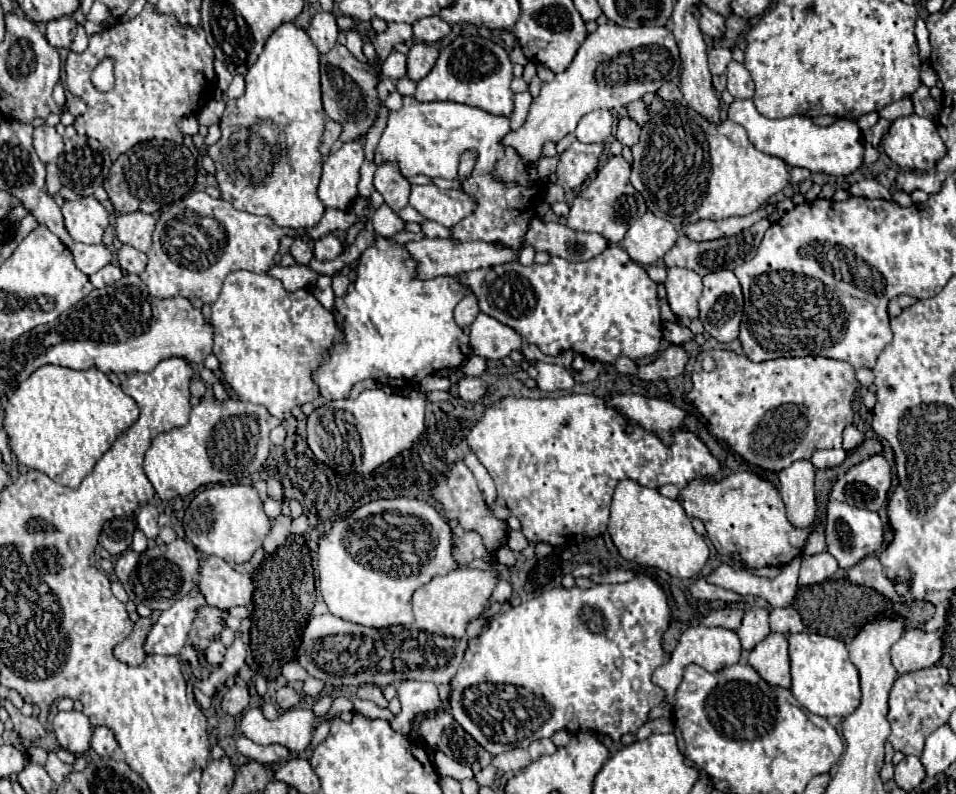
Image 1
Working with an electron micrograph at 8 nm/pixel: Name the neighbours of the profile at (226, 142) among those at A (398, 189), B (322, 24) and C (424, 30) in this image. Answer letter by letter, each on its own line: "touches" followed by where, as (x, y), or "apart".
A: apart
B: touches (312, 42)
C: apart

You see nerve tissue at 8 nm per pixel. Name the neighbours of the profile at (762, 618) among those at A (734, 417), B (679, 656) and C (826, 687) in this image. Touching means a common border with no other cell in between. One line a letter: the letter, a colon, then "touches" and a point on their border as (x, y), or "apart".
A: apart
B: touches (740, 642)
C: apart

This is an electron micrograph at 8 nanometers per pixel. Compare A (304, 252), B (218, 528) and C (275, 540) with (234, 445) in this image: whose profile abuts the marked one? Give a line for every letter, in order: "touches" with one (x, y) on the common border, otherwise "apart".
A: apart
B: touches (222, 483)
C: apart

